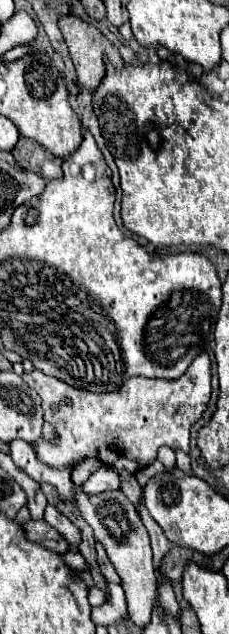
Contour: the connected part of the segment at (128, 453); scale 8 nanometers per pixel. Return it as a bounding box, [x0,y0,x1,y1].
[22,353,212,473]

